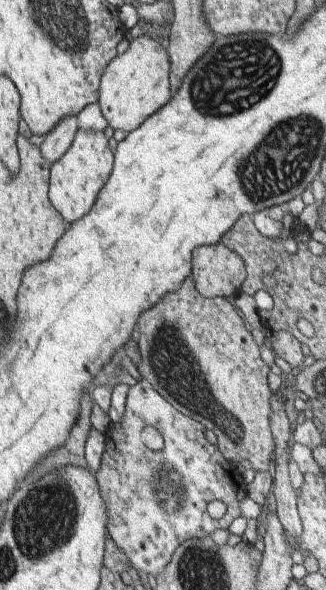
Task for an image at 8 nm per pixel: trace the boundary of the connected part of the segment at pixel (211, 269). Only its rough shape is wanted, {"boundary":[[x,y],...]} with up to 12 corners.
{"boundary":[[221,241],[195,247],[195,288],[236,296],[246,279],[240,253]]}

